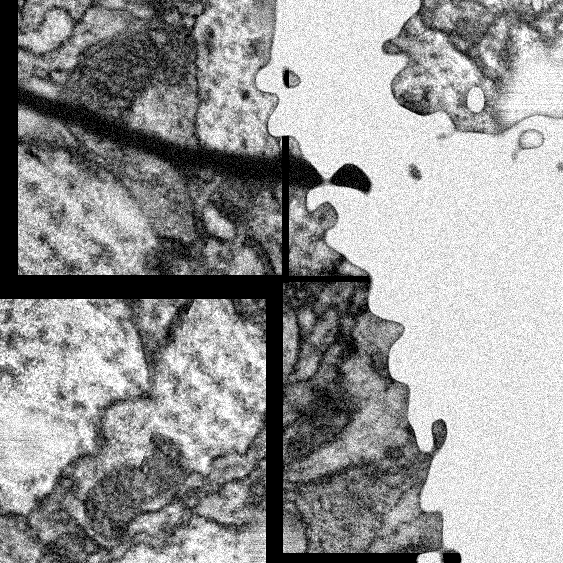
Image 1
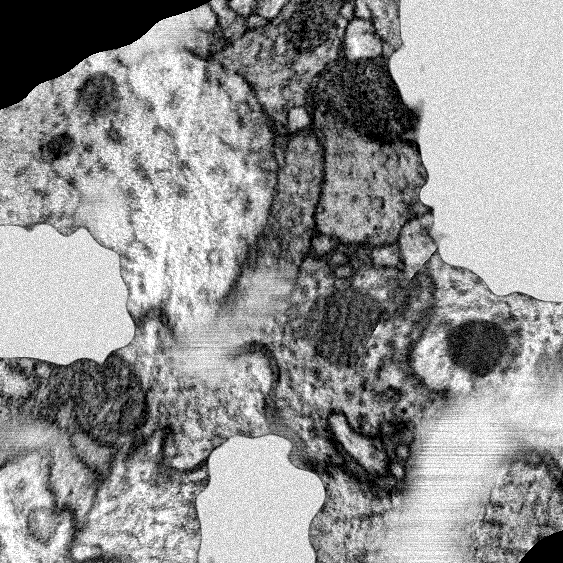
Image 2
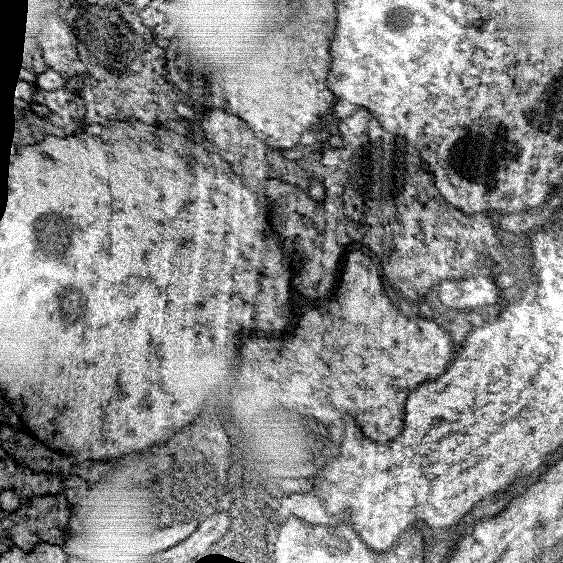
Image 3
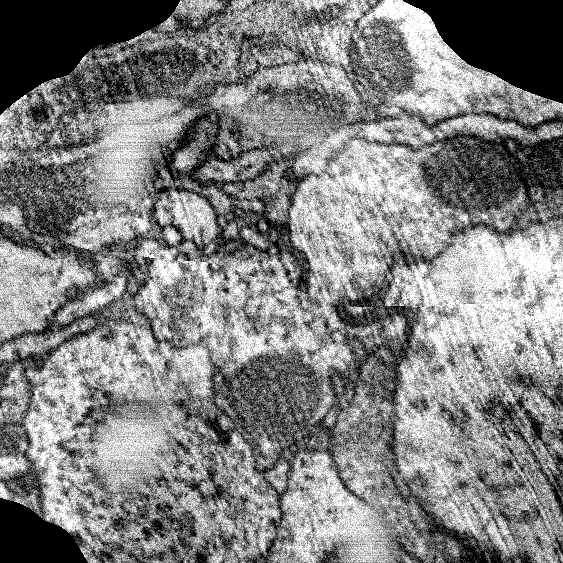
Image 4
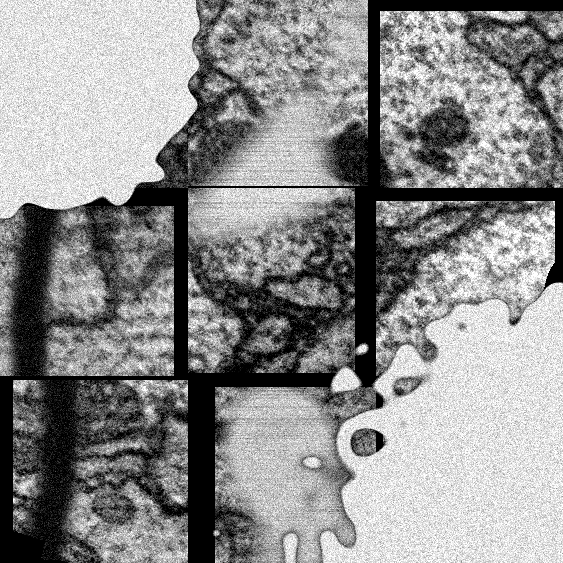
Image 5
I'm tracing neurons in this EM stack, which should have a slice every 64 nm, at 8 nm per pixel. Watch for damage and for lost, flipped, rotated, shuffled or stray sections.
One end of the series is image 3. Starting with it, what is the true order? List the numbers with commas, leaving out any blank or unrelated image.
3, 2, 5, 1, 4

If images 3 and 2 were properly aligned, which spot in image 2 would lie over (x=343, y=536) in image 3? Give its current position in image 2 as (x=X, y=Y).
(x=56, y=528)

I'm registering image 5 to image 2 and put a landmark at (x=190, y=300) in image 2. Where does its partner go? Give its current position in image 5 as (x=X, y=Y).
(x=70, y=280)

